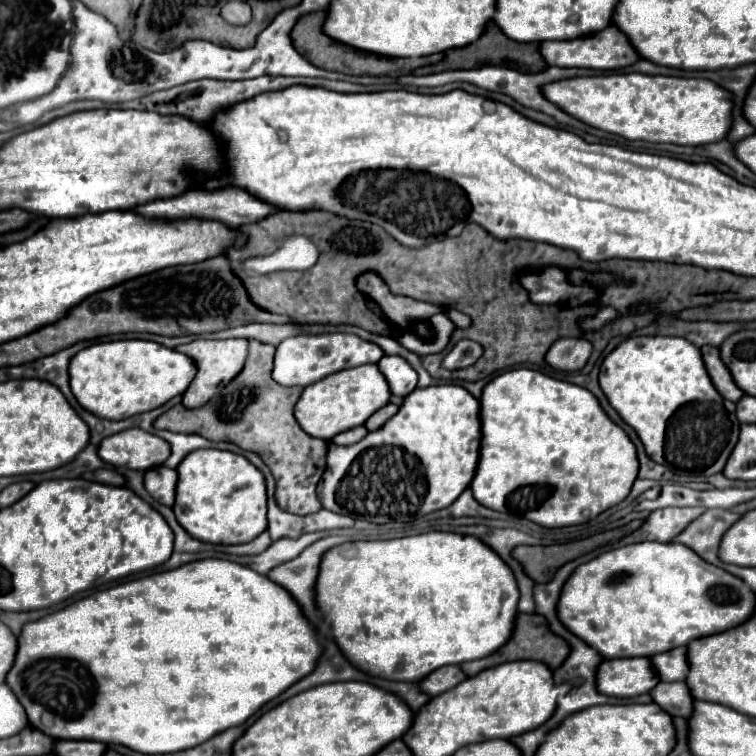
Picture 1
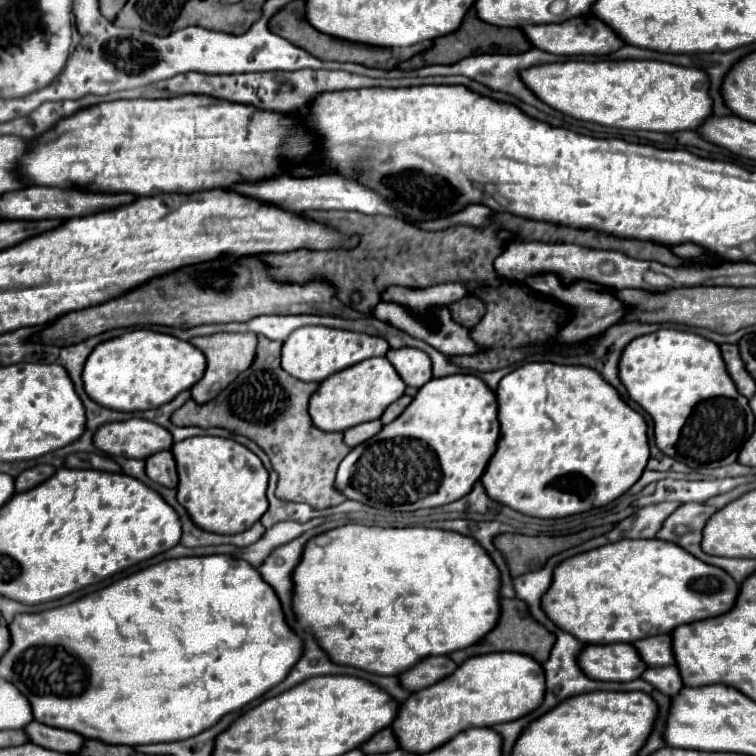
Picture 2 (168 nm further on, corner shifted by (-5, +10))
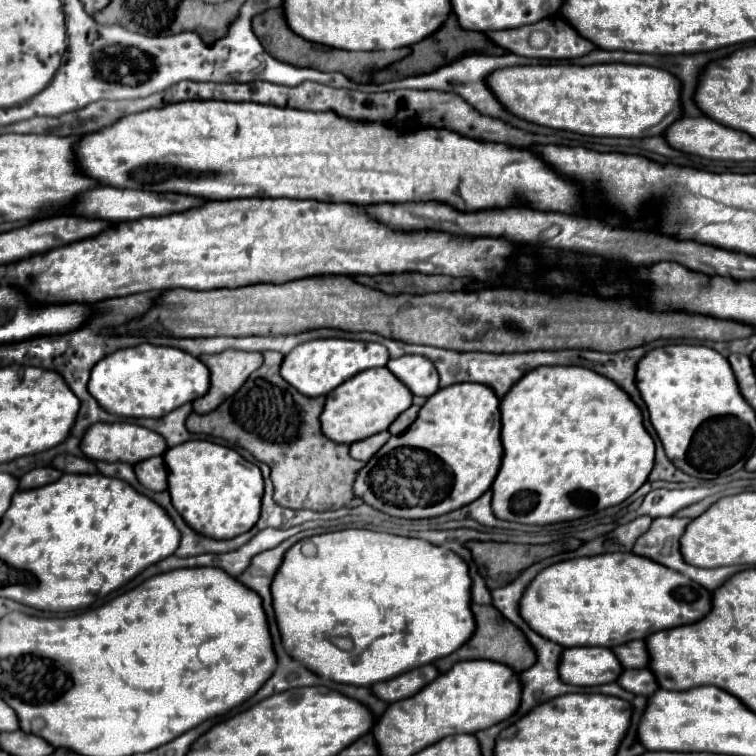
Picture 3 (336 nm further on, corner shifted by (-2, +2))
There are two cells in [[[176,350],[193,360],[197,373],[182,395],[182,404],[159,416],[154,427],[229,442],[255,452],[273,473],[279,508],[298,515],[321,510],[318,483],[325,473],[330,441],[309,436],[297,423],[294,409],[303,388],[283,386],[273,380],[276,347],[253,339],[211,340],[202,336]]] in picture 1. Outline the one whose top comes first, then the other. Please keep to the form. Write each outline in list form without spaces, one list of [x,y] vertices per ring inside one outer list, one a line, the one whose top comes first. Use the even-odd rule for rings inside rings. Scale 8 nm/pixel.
[[[202,336],[198,339],[177,346],[176,350],[181,354],[186,354],[190,360],[193,360],[197,367],[195,379],[182,395],[182,406],[187,409],[202,408],[205,403],[218,393],[219,389],[225,387],[241,373],[248,355],[248,340],[246,339],[207,339]]]
[[[249,340],[244,368],[232,382],[220,388],[202,408],[173,406],[155,420],[154,427],[203,436],[213,442],[229,442],[255,452],[273,473],[274,495],[279,508],[298,515],[315,514],[323,508],[318,498],[318,483],[325,473],[330,441],[309,436],[297,423],[294,409],[303,388],[283,386],[273,380],[275,351],[275,346]]]

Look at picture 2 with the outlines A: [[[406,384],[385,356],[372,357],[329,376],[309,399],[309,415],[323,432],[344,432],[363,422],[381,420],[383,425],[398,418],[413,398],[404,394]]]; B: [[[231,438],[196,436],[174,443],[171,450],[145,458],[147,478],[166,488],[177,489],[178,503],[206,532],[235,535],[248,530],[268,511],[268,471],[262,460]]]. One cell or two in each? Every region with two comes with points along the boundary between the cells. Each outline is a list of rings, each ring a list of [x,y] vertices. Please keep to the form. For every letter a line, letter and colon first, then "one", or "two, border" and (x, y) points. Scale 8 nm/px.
A: two, border (403, 392), (398, 399), (395, 399), (381, 413), (379, 418)
B: two, border (171, 450), (176, 464), (177, 488)

